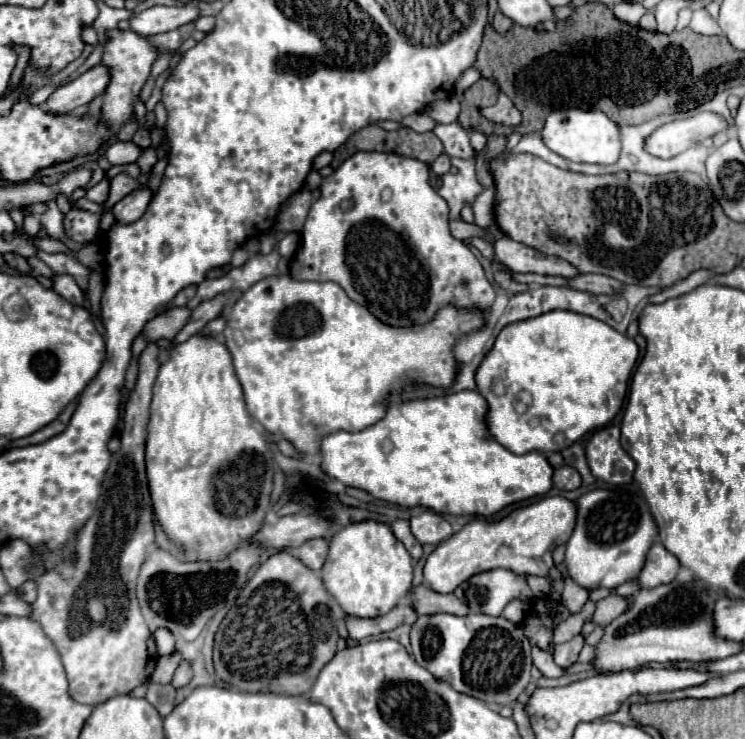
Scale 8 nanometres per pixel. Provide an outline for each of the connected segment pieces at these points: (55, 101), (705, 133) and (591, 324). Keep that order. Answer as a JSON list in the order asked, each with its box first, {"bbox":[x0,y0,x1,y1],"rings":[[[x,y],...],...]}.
[{"bbox":[45,65,111,115],"rings":[[[97,65],[83,73],[81,77],[57,87],[45,101],[45,109],[53,115],[69,115],[83,109],[95,97],[103,95],[111,81],[109,67]]]},{"bbox":[645,113,729,159],"rings":[[[697,113],[689,119],[679,119],[657,127],[645,139],[645,151],[655,157],[669,159],[727,127],[729,125],[715,113]]]},{"bbox":[475,311,639,455],"rings":[[[549,311],[505,325],[495,339],[493,349],[475,371],[477,391],[487,401],[487,437],[499,441],[503,447],[519,455],[527,451],[559,451],[559,445],[551,441],[557,431],[565,433],[569,439],[565,445],[575,443],[585,433],[605,427],[619,413],[637,357],[639,349],[633,339],[617,333],[603,321],[587,315],[575,315],[573,311]]]}]

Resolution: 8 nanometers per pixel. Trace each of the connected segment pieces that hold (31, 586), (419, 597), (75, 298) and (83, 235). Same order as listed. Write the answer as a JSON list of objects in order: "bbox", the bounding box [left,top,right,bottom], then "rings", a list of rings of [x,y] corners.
[{"bbox":[17,581,37,603],"rings":[[[25,581],[17,591],[19,591],[19,597],[27,603],[33,603],[37,599],[37,587],[33,581]]]},{"bbox":[411,585,469,615],"rings":[[[419,585],[413,589],[411,597],[415,599],[415,611],[419,615],[433,613],[451,613],[451,615],[467,615],[469,607],[461,603],[453,593],[437,593],[427,585]]]},{"bbox":[51,275,83,305],"rings":[[[55,275],[51,281],[53,281],[53,289],[61,297],[65,297],[69,303],[83,305],[83,293],[81,293],[81,289],[77,287],[77,283],[71,275]]]},{"bbox":[65,207,101,243],"rings":[[[73,207],[65,215],[65,233],[77,243],[93,243],[99,229],[99,221],[101,221],[101,213],[81,211]]]}]

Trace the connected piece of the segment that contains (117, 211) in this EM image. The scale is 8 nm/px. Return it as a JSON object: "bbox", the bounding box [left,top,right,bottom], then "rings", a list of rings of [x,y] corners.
{"bbox":[111,187,151,225],"rings":[[[143,187],[143,189],[137,189],[137,191],[129,193],[127,197],[123,197],[123,199],[111,209],[111,213],[115,215],[115,219],[117,219],[119,223],[129,225],[129,223],[135,223],[135,221],[143,215],[143,211],[147,209],[149,201],[151,201],[151,191],[149,191],[147,187]]]}

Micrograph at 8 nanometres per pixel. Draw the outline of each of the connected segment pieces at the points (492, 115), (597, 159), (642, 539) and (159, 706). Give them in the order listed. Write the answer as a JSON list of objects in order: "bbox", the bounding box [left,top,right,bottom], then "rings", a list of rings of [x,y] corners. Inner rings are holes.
[{"bbox":[481,93,521,125],"rings":[[[499,93],[499,99],[493,107],[485,107],[485,109],[481,109],[481,113],[487,119],[501,123],[501,125],[519,125],[521,123],[519,111],[511,103],[511,99],[507,99],[507,95],[503,95],[503,93]]]},{"bbox":[541,109,621,165],"rings":[[[555,109],[545,117],[541,139],[553,153],[577,163],[611,165],[619,159],[619,151],[621,151],[619,127],[603,111]]]},{"bbox":[565,489,659,589],"rings":[[[593,489],[577,499],[577,525],[567,541],[565,567],[585,589],[615,589],[639,577],[659,529],[641,491]]]},{"bbox":[147,683,175,717],"rings":[[[151,683],[149,691],[147,691],[147,701],[159,711],[161,717],[169,715],[173,711],[173,701],[175,701],[175,687],[173,685],[157,685]]]}]

